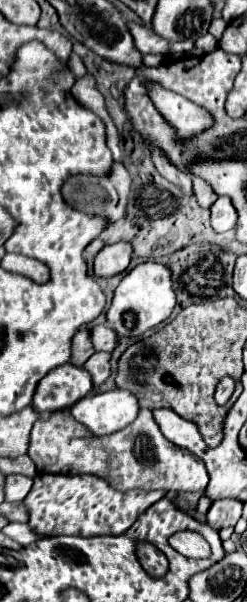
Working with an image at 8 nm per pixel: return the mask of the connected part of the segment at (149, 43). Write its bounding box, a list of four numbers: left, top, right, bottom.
[127,22,167,54]

